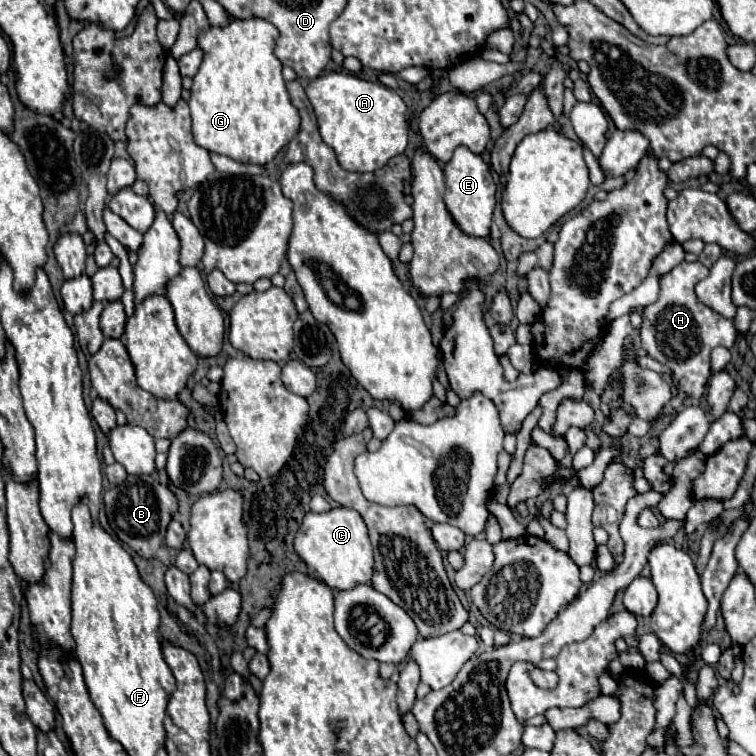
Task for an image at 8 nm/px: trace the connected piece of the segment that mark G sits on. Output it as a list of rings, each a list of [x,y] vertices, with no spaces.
[[[235,19],[227,27],[211,27],[201,33],[199,47],[205,51],[205,59],[193,77],[191,87],[191,119],[193,119],[193,141],[217,155],[231,157],[239,163],[265,165],[269,163],[299,131],[299,113],[293,107],[285,81],[281,75],[281,61],[275,57],[273,47],[277,29],[263,19]]]

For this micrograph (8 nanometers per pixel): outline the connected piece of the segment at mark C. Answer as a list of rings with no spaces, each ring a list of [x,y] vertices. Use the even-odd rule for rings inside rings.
[[[335,507],[327,513],[307,513],[295,537],[295,551],[331,589],[353,589],[373,577],[373,549],[367,525],[353,509]]]

